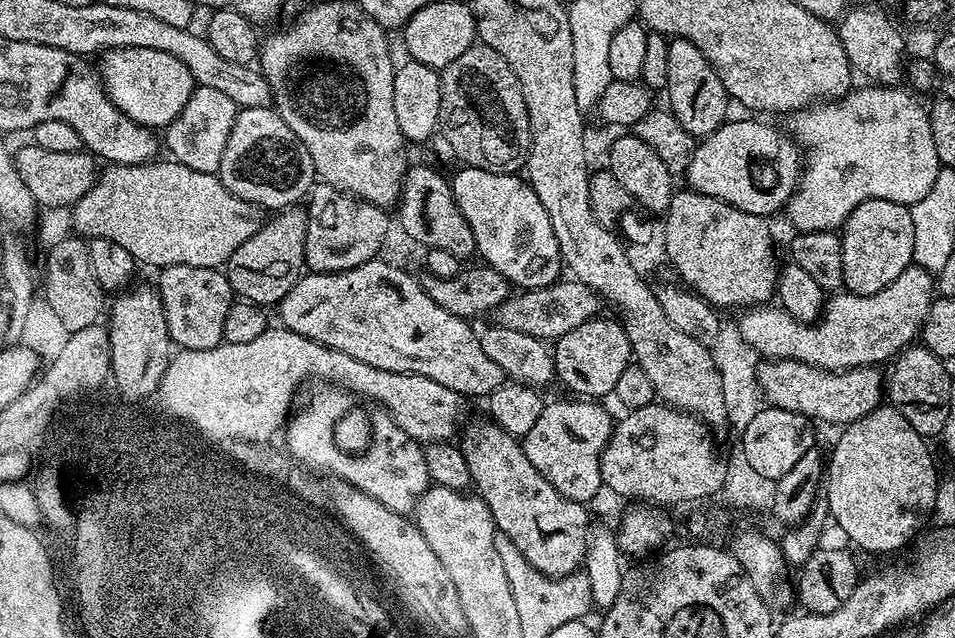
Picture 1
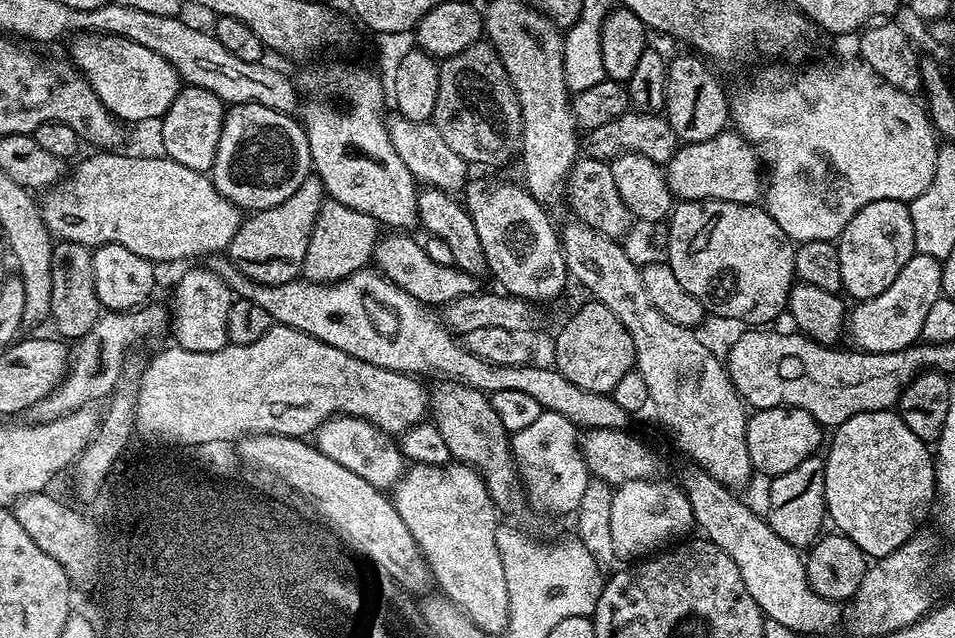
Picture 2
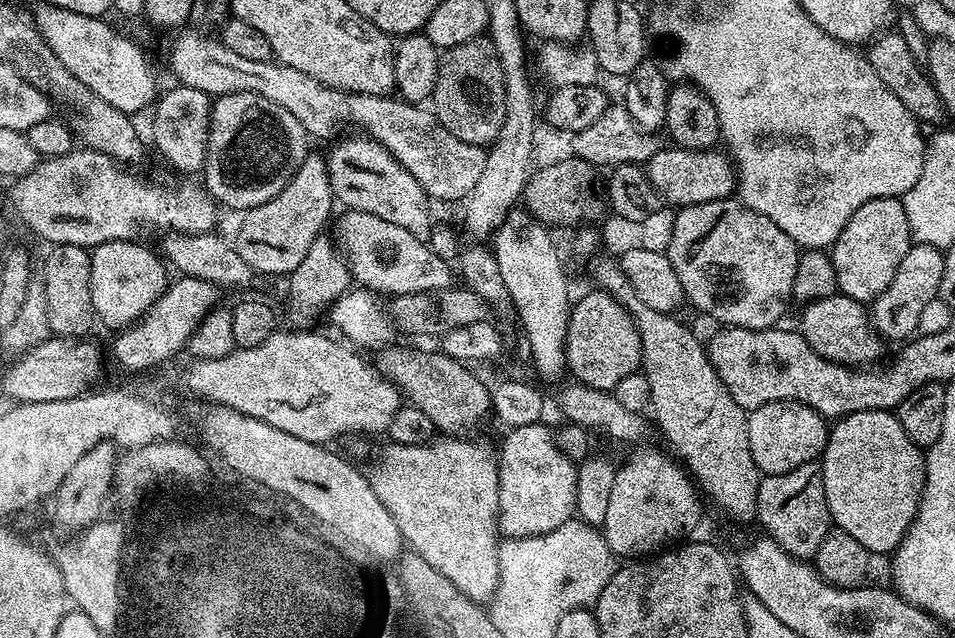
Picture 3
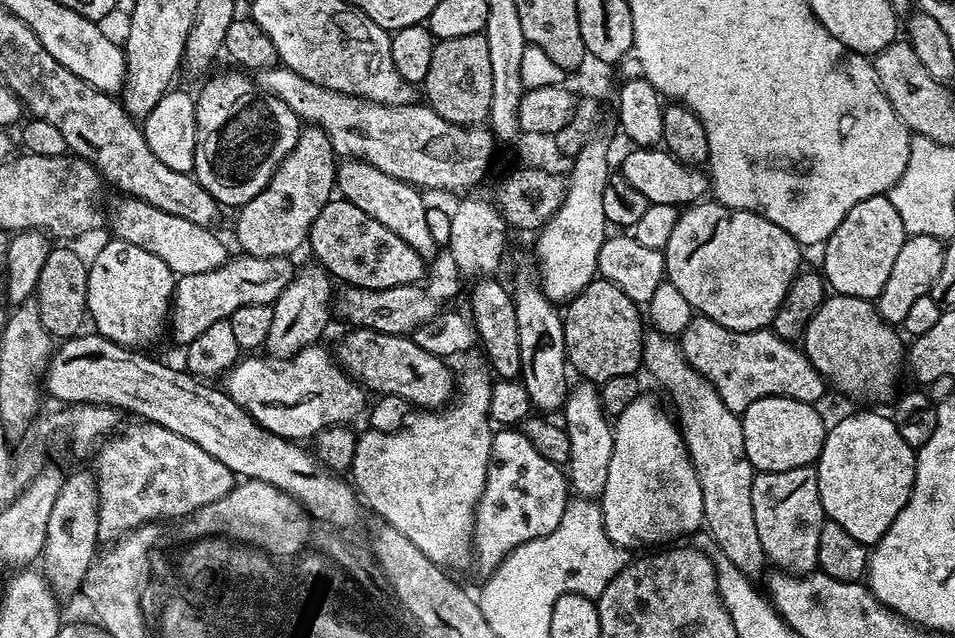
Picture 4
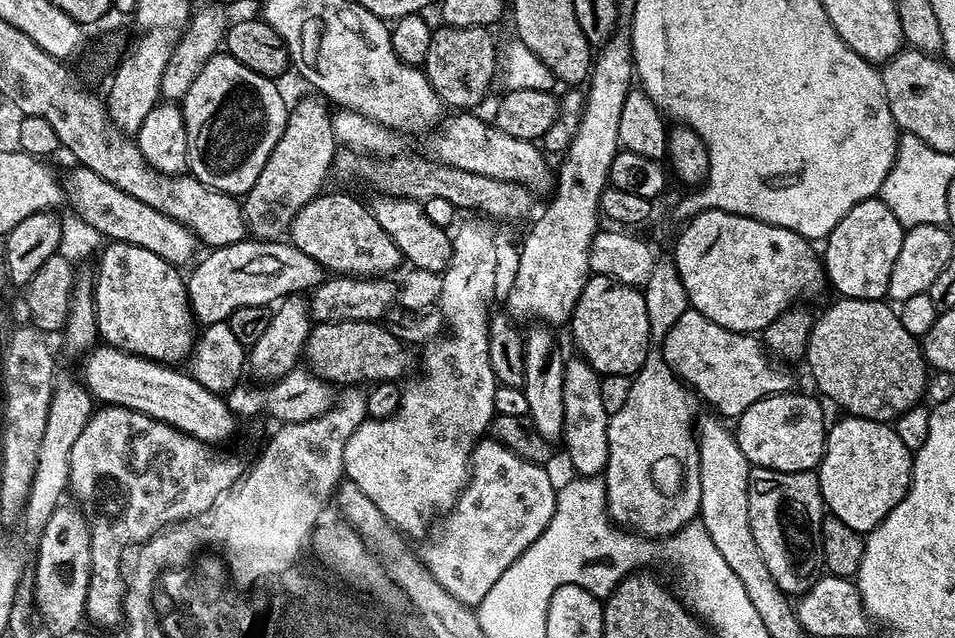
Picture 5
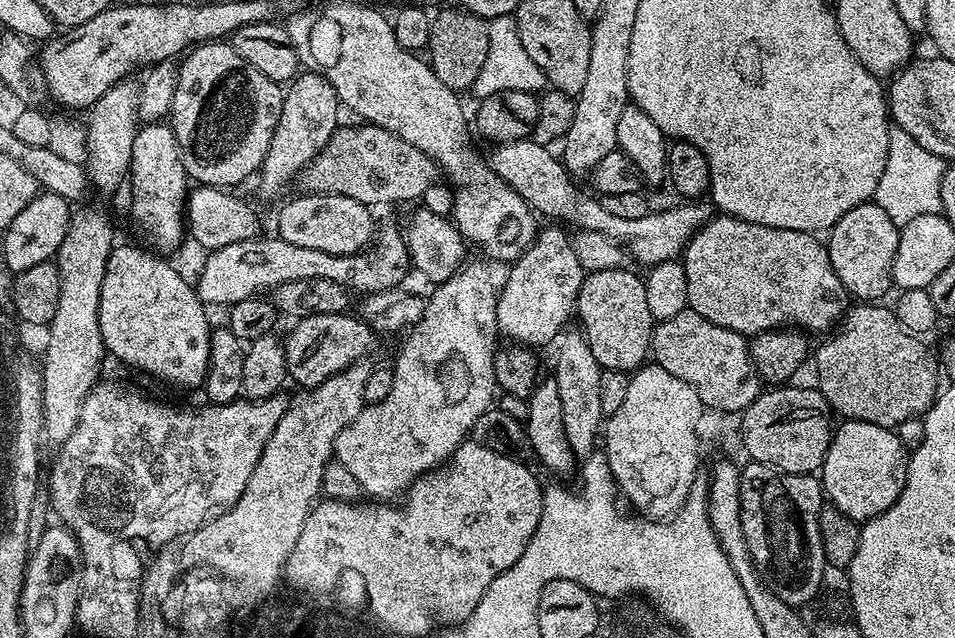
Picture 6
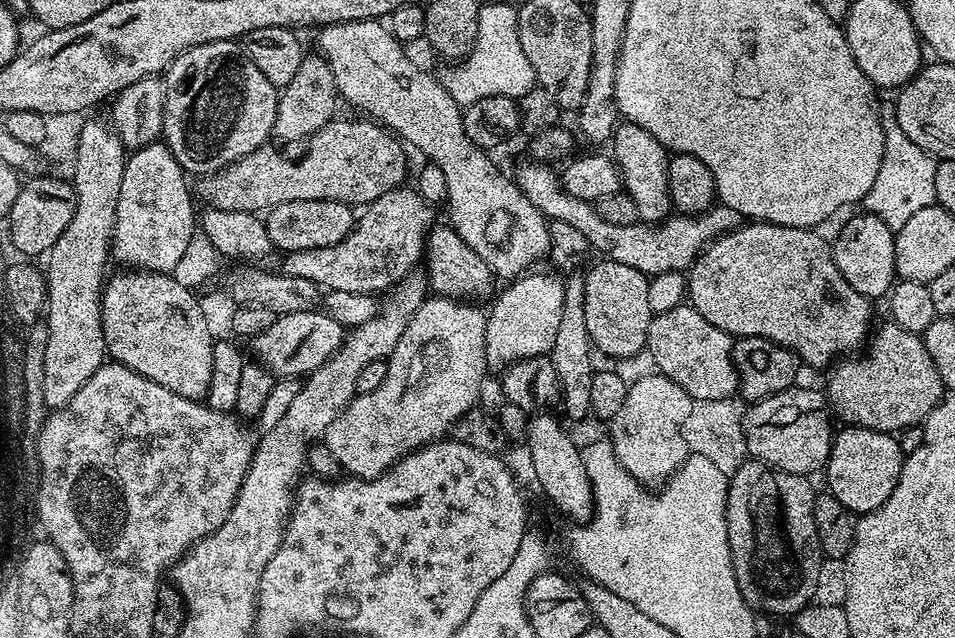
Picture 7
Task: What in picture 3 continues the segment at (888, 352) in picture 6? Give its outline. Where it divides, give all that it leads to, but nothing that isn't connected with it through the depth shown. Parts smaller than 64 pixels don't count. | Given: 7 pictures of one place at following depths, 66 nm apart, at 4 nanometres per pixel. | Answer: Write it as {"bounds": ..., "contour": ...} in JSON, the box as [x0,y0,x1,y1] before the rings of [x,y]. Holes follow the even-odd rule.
{"bounds":[798,296,885,366],"contour":[[[824,296],[812,304],[803,305],[798,331],[822,358],[836,364],[872,366],[883,354],[885,345],[872,326],[870,312],[861,301],[849,296]],[[881,344],[881,345],[880,345]]]}

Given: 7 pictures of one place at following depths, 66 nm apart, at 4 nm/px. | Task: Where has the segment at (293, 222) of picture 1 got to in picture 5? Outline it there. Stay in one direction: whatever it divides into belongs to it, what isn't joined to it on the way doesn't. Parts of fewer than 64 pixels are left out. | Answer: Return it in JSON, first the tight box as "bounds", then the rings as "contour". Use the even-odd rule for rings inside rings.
{"bounds":[243,95,338,240],"contour":[[[311,95],[291,105],[286,130],[278,140],[274,154],[270,154],[258,182],[254,182],[252,189],[243,197],[244,221],[248,224],[249,233],[257,240],[281,239],[291,229],[298,210],[321,195],[328,176],[330,180],[338,151],[332,112],[319,95]]]}

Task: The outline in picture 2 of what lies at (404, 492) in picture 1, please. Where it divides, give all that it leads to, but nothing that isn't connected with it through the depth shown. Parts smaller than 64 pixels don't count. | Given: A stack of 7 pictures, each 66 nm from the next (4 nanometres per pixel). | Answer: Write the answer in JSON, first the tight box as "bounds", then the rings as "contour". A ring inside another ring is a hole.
{"bounds":[314,416,406,490],"contour":[[[333,416],[316,429],[314,443],[326,458],[334,458],[334,462],[346,466],[346,470],[354,470],[358,478],[366,478],[370,486],[381,490],[395,486],[406,471],[406,457],[400,451],[399,443],[389,433],[375,428],[370,421],[356,416]]]}

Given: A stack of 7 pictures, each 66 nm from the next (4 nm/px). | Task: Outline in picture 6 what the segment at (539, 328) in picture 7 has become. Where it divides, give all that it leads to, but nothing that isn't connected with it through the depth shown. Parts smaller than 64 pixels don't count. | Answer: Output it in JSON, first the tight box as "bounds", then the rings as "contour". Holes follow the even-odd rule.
{"bounds":[496,227,585,346],"contour":[[[541,227],[537,231],[535,240],[529,248],[521,252],[520,257],[511,265],[508,277],[504,280],[504,288],[499,289],[496,298],[496,326],[501,337],[505,341],[515,342],[520,346],[537,346],[536,344],[548,344],[557,339],[565,331],[568,319],[573,319],[576,299],[580,293],[580,287],[585,278],[585,271],[578,262],[578,257],[572,249],[571,235],[563,232],[563,227]]]}

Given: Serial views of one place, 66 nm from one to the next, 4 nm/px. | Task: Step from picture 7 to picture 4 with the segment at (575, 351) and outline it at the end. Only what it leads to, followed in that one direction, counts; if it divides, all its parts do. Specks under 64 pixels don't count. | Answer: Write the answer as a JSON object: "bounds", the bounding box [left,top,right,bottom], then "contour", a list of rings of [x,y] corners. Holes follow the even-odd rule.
{"bounds":[562,381,613,499],"contour":[[[579,381],[569,389],[562,409],[562,424],[570,439],[570,454],[566,474],[571,489],[583,499],[601,497],[606,486],[608,467],[613,450],[613,425],[601,406],[599,387],[592,381]]]}

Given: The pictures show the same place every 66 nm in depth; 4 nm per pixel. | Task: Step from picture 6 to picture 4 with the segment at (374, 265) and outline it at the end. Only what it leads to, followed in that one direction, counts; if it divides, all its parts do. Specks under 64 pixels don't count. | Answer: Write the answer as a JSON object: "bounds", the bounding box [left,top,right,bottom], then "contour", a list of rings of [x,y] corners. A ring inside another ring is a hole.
{"bounds":[170,255,294,346],"contour":[[[237,255],[229,258],[218,270],[206,270],[206,274],[186,274],[176,282],[176,293],[172,296],[170,328],[172,340],[180,346],[187,346],[207,330],[214,322],[227,320],[238,310],[238,306],[271,304],[282,294],[282,290],[292,281],[294,267],[287,256],[258,258],[257,256]]]}

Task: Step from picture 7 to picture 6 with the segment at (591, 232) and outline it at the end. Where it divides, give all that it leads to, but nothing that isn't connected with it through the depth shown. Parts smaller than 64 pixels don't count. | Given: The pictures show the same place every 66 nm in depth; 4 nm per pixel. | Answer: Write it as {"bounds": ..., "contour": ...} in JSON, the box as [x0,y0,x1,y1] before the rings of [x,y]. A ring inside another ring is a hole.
{"bounds":[490,138,714,266],"contour":[[[531,138],[516,140],[512,144],[501,144],[491,149],[490,163],[493,172],[506,181],[513,190],[527,202],[533,213],[539,214],[541,217],[549,216],[549,221],[564,222],[573,224],[574,229],[579,231],[598,231],[599,234],[604,234],[606,238],[612,239],[616,244],[620,244],[624,248],[627,255],[632,260],[636,259],[640,264],[645,266],[653,266],[658,263],[666,262],[667,260],[675,260],[683,253],[684,248],[690,242],[690,238],[694,238],[694,234],[704,224],[707,224],[714,215],[714,208],[711,203],[705,202],[680,202],[677,208],[668,208],[665,212],[656,212],[649,210],[642,218],[618,218],[615,214],[609,214],[606,211],[606,206],[600,204],[599,199],[591,191],[583,192],[579,188],[577,181],[569,176],[564,169],[563,159],[552,157],[553,149],[551,147],[534,142]]]}

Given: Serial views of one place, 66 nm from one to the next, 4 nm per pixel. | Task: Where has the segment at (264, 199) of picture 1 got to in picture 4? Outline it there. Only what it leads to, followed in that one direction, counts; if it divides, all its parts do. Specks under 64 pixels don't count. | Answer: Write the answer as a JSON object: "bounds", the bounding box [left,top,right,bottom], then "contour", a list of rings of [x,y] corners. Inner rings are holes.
{"bounds":[192,70,302,206],"contour":[[[240,70],[232,71],[236,72],[228,72],[225,76],[216,76],[206,81],[204,89],[195,93],[198,134],[192,172],[196,181],[221,206],[239,206],[262,194],[278,166],[287,158],[290,150],[294,150],[302,127],[300,117],[294,114],[294,110],[290,110],[290,106],[286,106],[286,102],[260,89],[251,75]]]}

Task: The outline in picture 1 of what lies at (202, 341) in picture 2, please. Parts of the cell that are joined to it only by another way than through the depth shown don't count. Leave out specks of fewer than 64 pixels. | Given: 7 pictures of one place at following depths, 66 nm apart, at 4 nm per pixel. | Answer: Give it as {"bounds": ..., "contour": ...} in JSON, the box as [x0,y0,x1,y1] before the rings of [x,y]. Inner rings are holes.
{"bounds":[158,264,234,352],"contour":[[[179,264],[159,269],[158,276],[160,276],[158,293],[164,306],[171,343],[185,352],[210,350],[223,344],[226,314],[234,299],[227,275],[220,268]]]}

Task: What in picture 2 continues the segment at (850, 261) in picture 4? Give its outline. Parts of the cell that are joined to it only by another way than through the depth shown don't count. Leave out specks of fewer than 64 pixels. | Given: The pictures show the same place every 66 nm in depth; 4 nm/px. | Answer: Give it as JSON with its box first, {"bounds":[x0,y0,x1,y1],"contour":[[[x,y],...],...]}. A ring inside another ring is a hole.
{"bounds":[836,200,916,302],"contour":[[[879,200],[862,206],[862,210],[850,218],[846,230],[842,230],[836,249],[842,266],[843,291],[849,292],[856,302],[878,298],[916,252],[914,222],[908,204],[903,200]]]}

